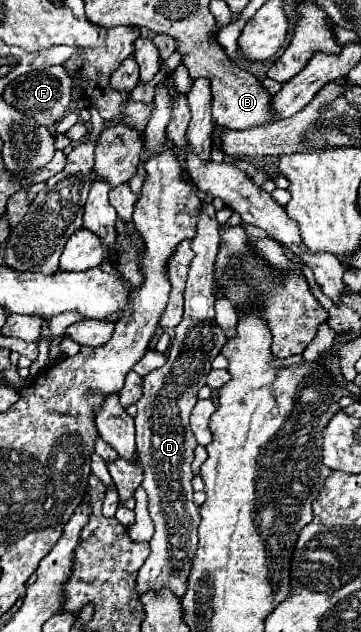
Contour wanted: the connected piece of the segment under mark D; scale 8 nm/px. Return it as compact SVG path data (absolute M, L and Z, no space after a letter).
M199 192L203 198L203 210L197 222L197 234L191 240L195 258L191 260L187 290L185 290L185 312L181 324L175 328L175 342L171 342L165 366L149 372L143 378L143 396L137 402L137 452L139 464L143 468L141 486L149 496L149 516L155 524L155 534L151 538L151 554L139 570L137 592L169 588L177 596L187 592L187 576L191 570L193 554L197 550L197 528L201 522L199 506L193 502L193 470L191 462L195 458L197 440L189 426L189 416L195 406L197 392L205 384L211 370L213 358L221 352L227 342L221 326L215 322L215 294L213 292L213 264L219 252L219 222L215 218L215 208L211 198Z

